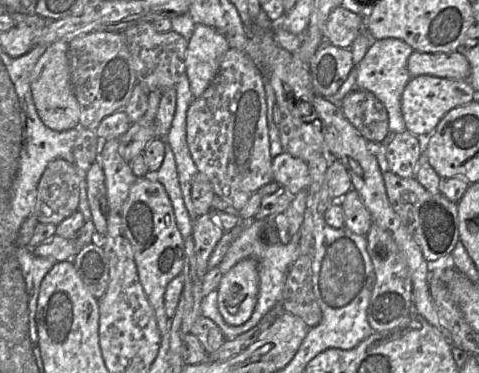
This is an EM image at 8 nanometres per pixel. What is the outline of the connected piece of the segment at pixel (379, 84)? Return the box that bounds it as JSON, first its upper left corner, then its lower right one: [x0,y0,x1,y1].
[356,38,414,134]

